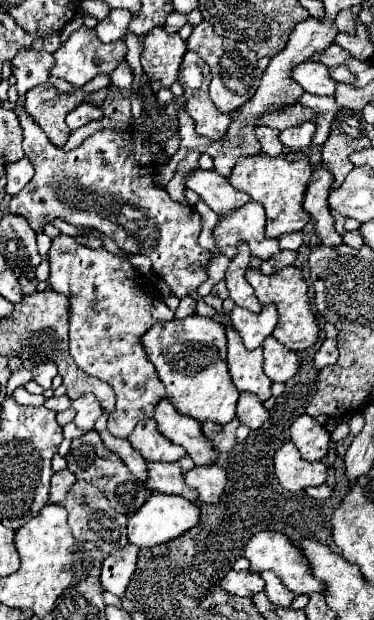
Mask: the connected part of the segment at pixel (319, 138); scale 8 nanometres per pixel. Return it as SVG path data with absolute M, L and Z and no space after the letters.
M304 93L300 103L304 107L310 107L312 111L316 111L318 119L314 121L316 125L316 133L314 133L314 143L322 145L328 139L334 115L340 111L340 105L334 101L334 97L316 97L316 95L308 95Z

